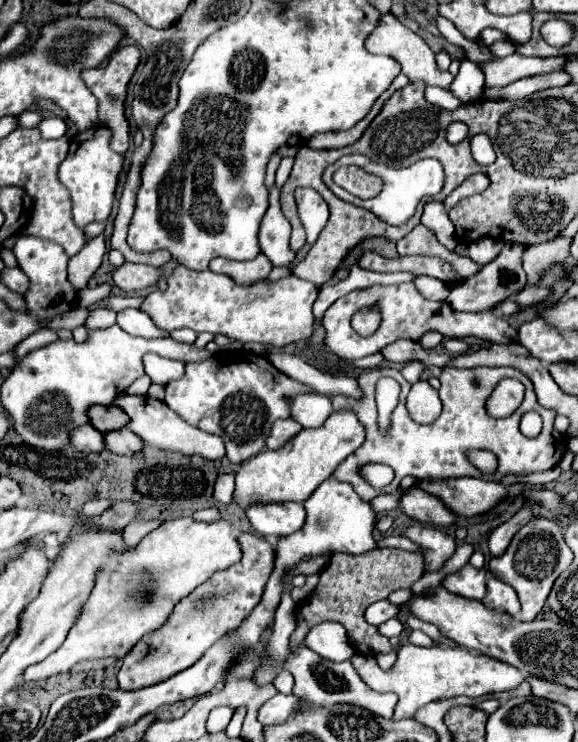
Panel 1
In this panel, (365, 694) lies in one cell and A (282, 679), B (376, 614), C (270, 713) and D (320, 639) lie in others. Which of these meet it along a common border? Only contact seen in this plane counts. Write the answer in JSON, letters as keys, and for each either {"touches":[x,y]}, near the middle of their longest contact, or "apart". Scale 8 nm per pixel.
{"A":{"touches":[292,677]},"B":"apart","C":{"touches":[296,695]},"D":{"touches":[323,657]}}

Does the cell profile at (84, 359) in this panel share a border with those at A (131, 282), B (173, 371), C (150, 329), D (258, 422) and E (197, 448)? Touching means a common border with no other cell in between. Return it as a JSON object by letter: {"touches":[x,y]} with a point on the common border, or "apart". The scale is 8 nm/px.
{"A":"apart","B":{"touches":[160,355]},"C":{"touches":[137,335]},"D":{"touches":[200,360]},"E":{"touches":[116,396]}}

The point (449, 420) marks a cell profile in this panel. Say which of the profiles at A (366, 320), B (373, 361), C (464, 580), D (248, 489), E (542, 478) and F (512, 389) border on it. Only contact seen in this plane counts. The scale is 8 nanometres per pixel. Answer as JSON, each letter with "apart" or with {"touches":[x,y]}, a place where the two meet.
{"A":"apart","B":{"touches":[371,368]},"C":"apart","D":{"touches":[364,432]},"E":{"touches":[527,474]},"F":{"touches":[493,391]}}

